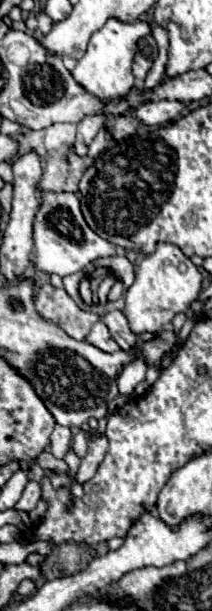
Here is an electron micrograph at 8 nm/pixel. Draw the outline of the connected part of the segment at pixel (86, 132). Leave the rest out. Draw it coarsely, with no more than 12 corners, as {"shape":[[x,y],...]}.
{"shape":[[92,113],[78,123],[76,153],[88,145],[104,127],[106,113]]}

